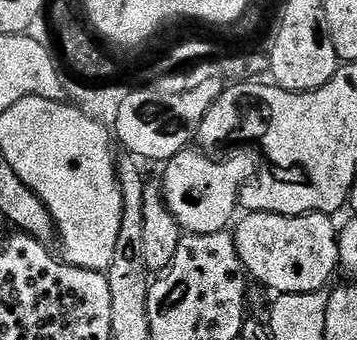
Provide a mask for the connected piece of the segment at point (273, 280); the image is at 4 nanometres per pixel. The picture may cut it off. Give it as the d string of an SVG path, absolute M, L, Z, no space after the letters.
M250 211L235 224L234 234L238 257L244 270L253 280L282 295L315 295L325 290L324 286L332 279L332 274L340 267L340 236L337 224L332 224L331 214L315 211L309 215L275 215Z

